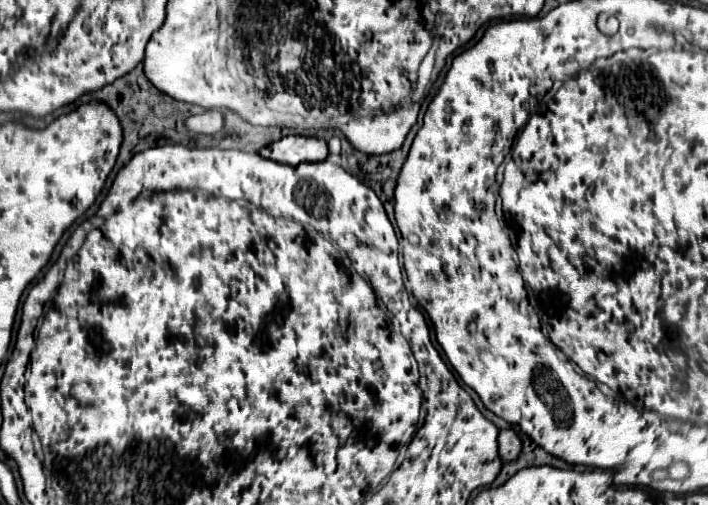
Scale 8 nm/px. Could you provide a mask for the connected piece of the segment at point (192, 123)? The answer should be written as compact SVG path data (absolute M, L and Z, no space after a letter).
M205 111L201 115L193 115L189 119L185 119L183 123L189 131L193 133L205 133L205 135L213 135L223 127L223 117L217 111Z

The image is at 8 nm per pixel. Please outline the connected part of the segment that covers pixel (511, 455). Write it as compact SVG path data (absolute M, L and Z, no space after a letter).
M501 429L497 443L499 443L499 455L503 461L513 461L521 451L521 439L513 429Z

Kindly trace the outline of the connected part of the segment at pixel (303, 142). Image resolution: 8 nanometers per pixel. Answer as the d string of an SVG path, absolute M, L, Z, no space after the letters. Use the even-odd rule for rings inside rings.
M289 135L261 149L259 155L287 165L297 165L303 161L323 161L327 159L327 143L313 137Z

